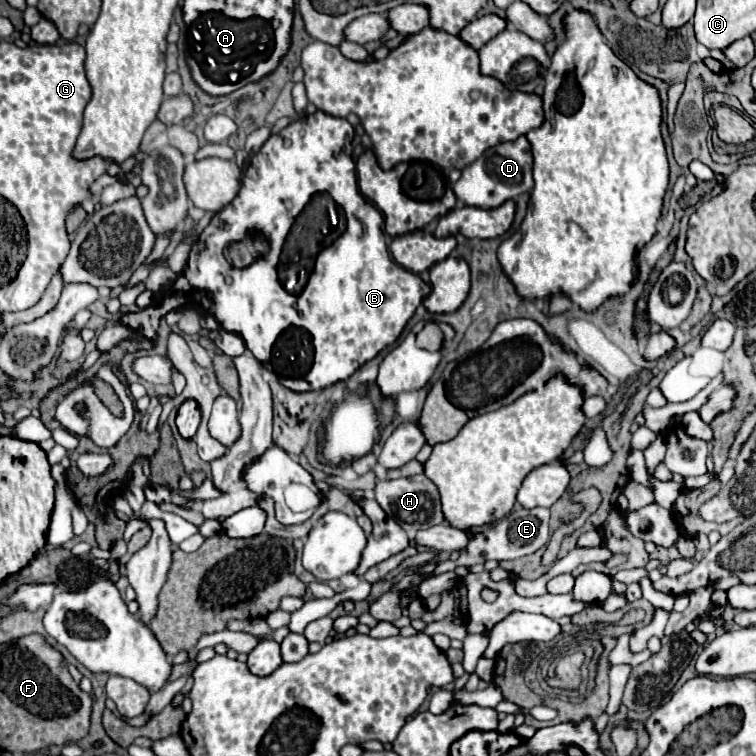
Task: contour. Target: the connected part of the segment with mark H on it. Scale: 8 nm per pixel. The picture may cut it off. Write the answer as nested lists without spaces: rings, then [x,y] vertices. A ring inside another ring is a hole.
[[[414,475],[406,479],[394,481],[378,481],[376,483],[376,501],[408,535],[414,535],[420,529],[428,529],[432,525],[444,525],[444,513],[440,507],[438,487],[426,475]]]

